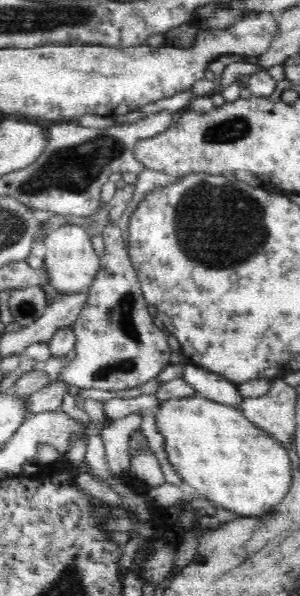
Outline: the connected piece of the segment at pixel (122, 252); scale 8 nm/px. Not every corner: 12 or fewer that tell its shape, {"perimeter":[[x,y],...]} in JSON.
{"perimeter":[[118,221],[73,325],[76,356],[27,396],[30,416],[70,386],[94,394],[171,364]]}

